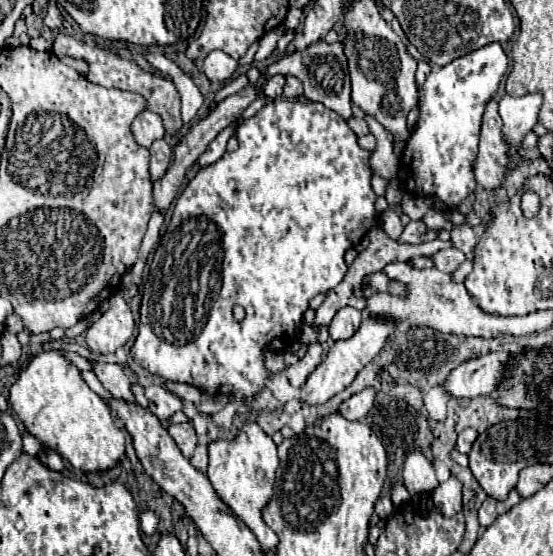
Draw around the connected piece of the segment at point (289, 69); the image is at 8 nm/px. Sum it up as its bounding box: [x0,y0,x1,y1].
[262,41,352,119]

